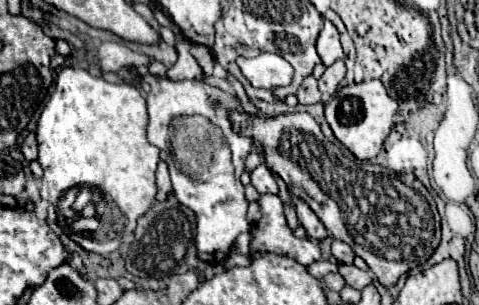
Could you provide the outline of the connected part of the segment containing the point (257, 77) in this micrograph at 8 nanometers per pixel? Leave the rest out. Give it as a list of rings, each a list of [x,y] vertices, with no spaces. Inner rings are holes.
[[[263,52],[253,58],[239,56],[236,63],[255,88],[287,86],[293,78],[293,66],[279,54]]]

